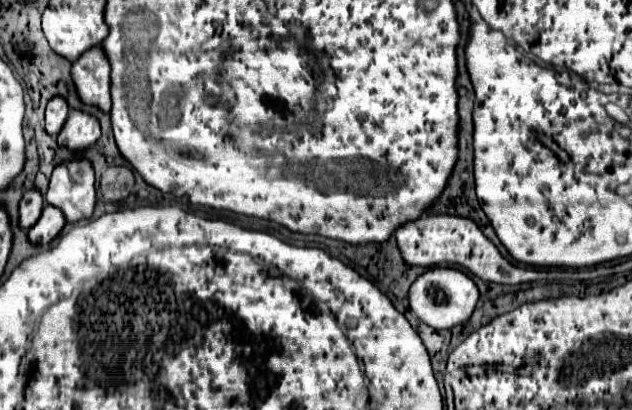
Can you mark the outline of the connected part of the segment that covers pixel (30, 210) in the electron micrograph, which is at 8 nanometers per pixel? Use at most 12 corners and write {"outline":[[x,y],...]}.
{"outline":[[37,188],[23,194],[19,226],[27,230],[39,220],[43,196]]}

